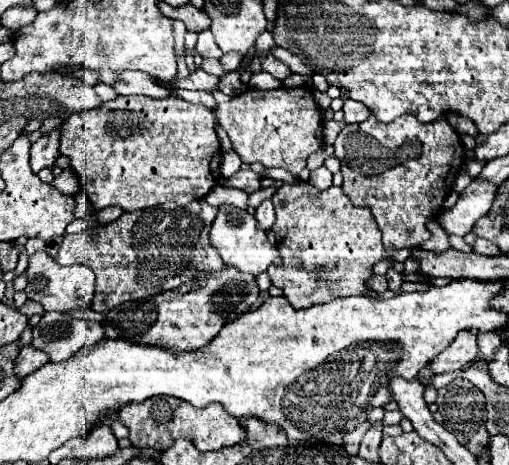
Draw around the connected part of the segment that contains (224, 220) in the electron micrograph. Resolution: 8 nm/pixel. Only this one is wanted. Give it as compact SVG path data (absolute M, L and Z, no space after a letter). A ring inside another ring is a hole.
M222 205L218 217L214 219L214 225L210 231L210 241L220 251L226 265L236 267L238 271L244 271L244 273L252 273L254 277L264 273L270 265L282 265L282 257L278 253L278 247L268 241L266 231L262 231L258 227L254 215L248 213L246 209Z

